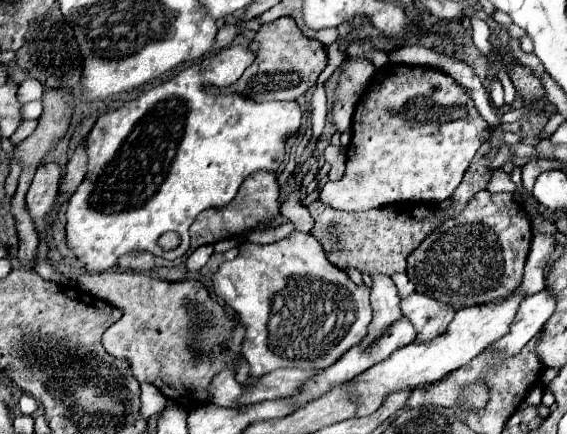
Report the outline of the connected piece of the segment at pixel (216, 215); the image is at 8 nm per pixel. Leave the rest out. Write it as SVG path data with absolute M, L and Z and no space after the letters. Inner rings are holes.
M259 170L255 174L251 174L247 178L247 182L241 184L237 196L223 208L209 208L205 212L201 212L197 216L197 220L191 226L191 248L187 252L187 256L203 244L215 244L223 238L233 238L239 236L243 232L249 232L253 228L257 228L259 224L265 224L269 220L273 220L275 216L279 216L279 186L277 186L277 178L275 172L265 172Z

